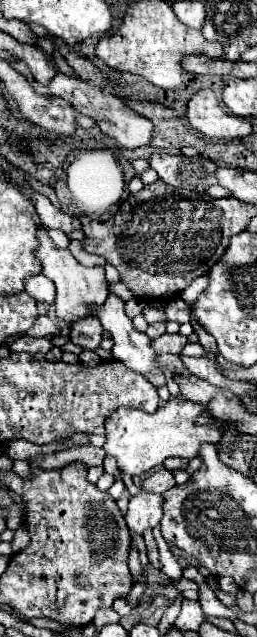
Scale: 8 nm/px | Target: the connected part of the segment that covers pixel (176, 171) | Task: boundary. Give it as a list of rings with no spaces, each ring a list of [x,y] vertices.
[[[154,153],[150,157],[150,167],[160,175],[166,185],[190,189],[204,193],[208,187],[218,185],[216,169],[218,165],[206,157],[184,157],[184,155],[168,155]]]

